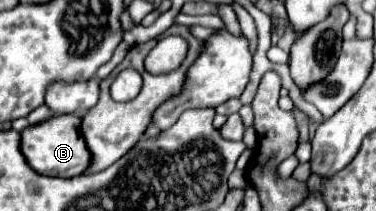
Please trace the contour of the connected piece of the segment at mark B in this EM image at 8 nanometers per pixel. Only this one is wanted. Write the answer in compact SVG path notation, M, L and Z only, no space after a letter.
M57 115L41 125L29 127L21 133L21 145L25 159L37 173L41 175L55 175L55 177L77 177L89 169L91 153L87 143L79 131L81 119L77 115Z

